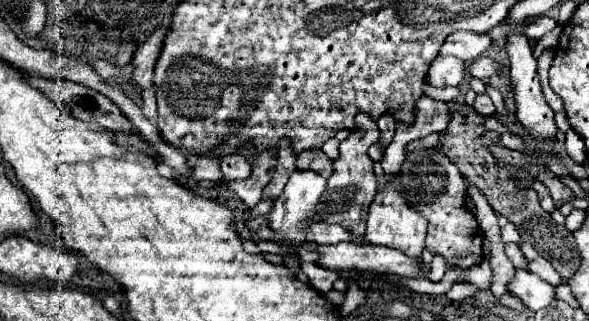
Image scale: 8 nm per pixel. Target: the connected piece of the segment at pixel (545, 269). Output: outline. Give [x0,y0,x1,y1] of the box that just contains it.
[520,243,564,287]

